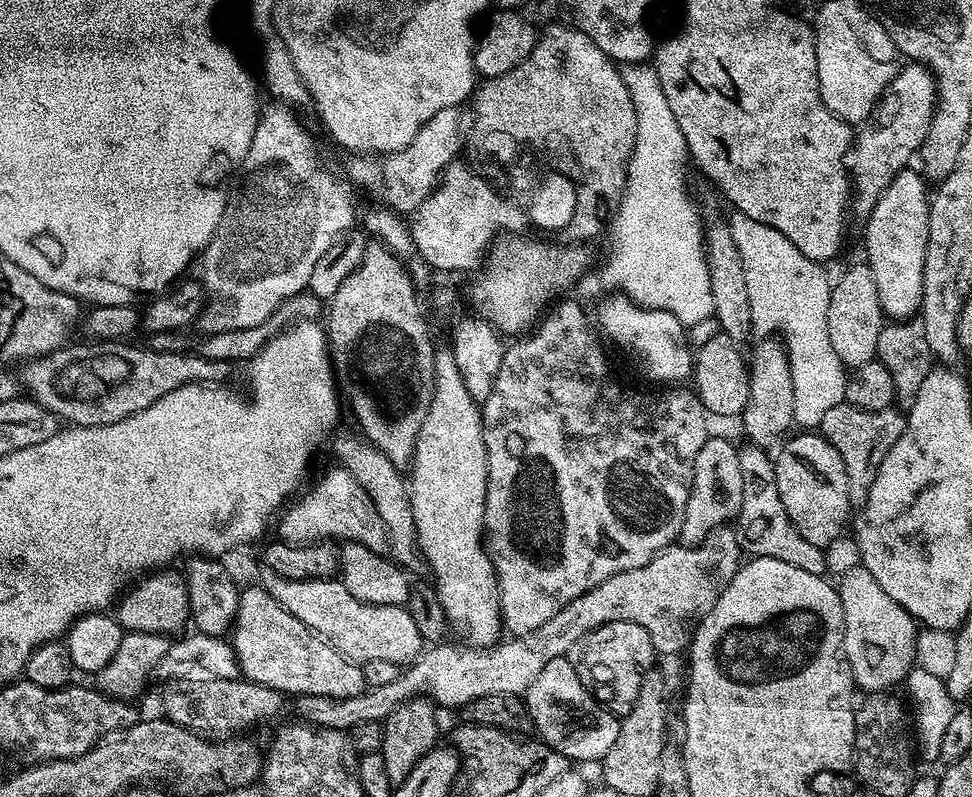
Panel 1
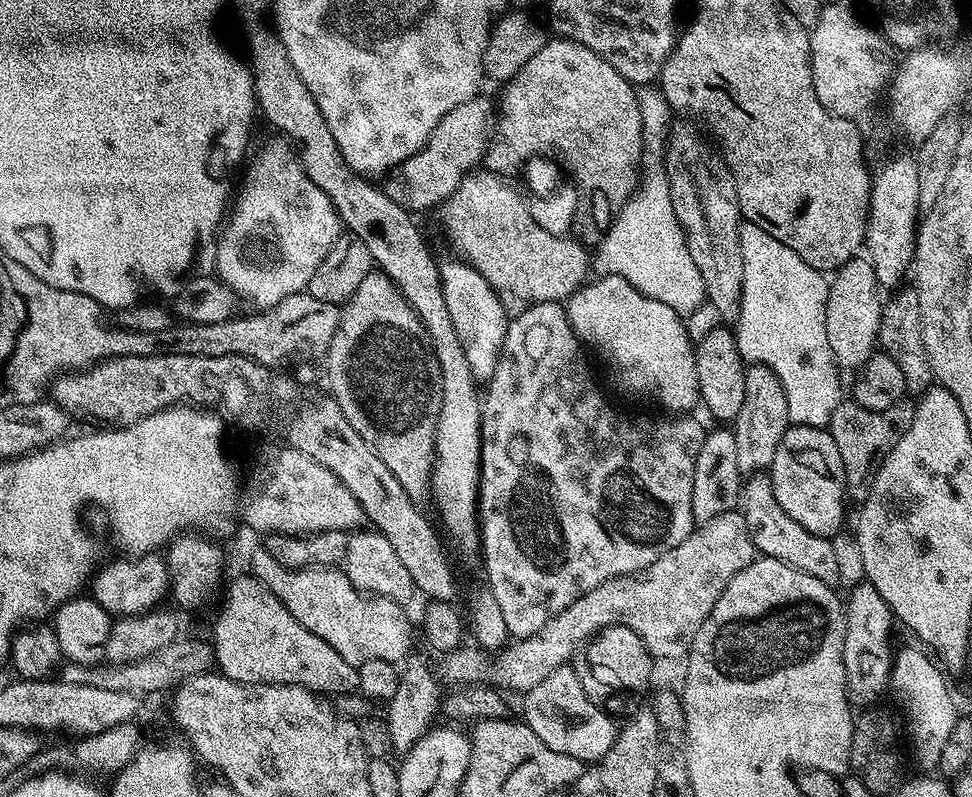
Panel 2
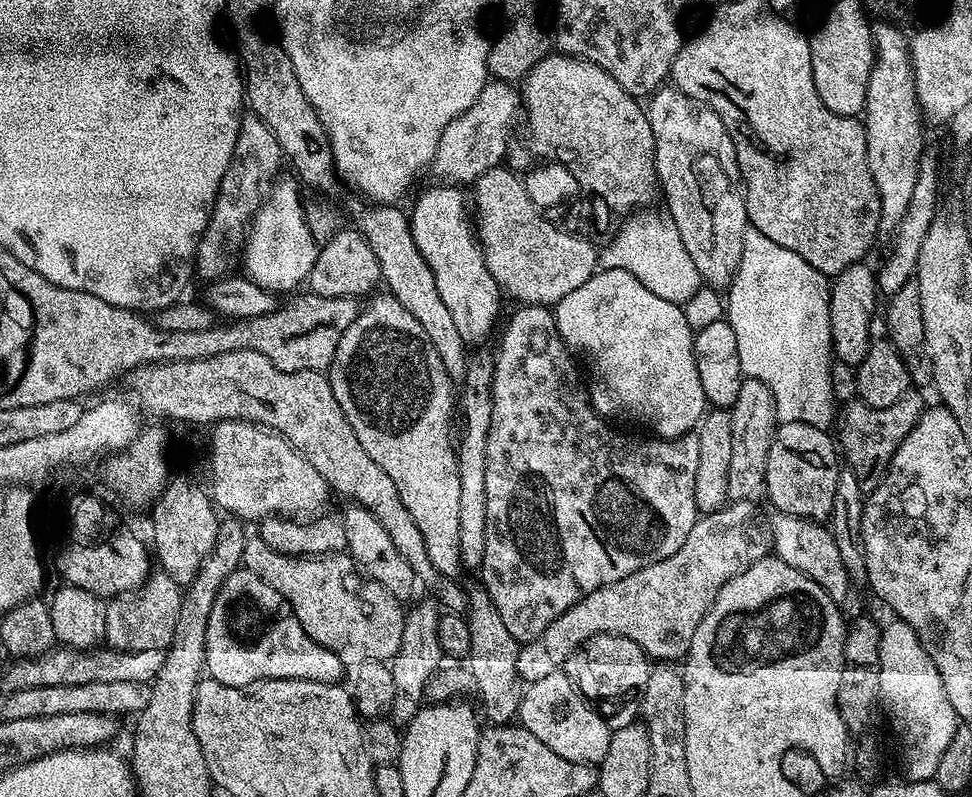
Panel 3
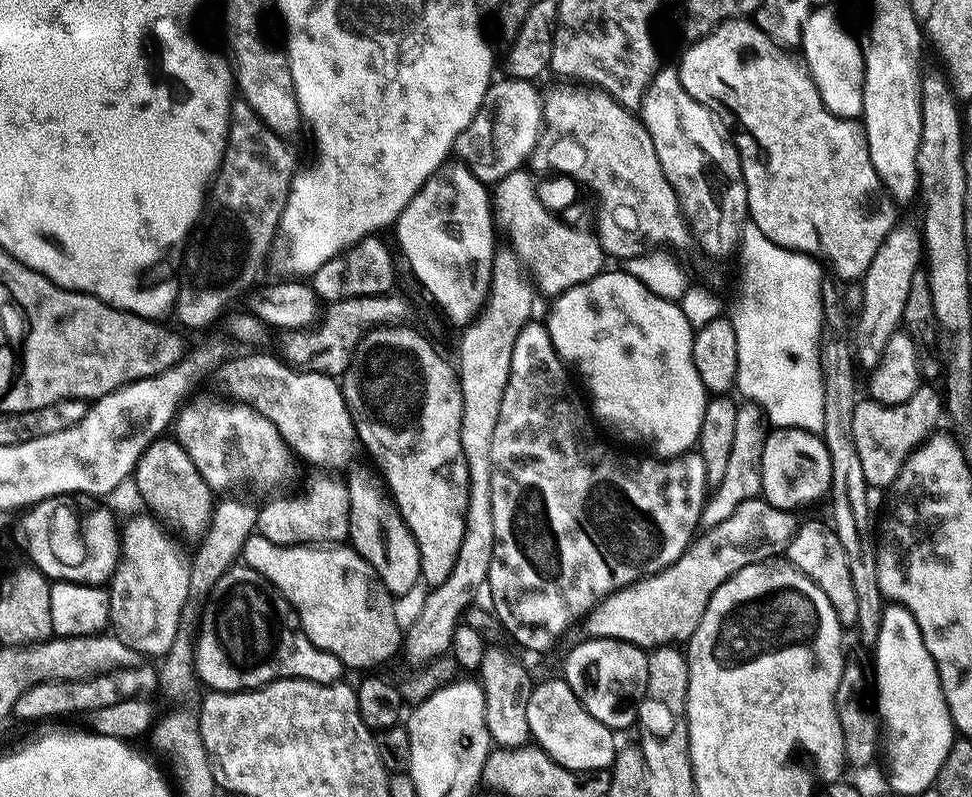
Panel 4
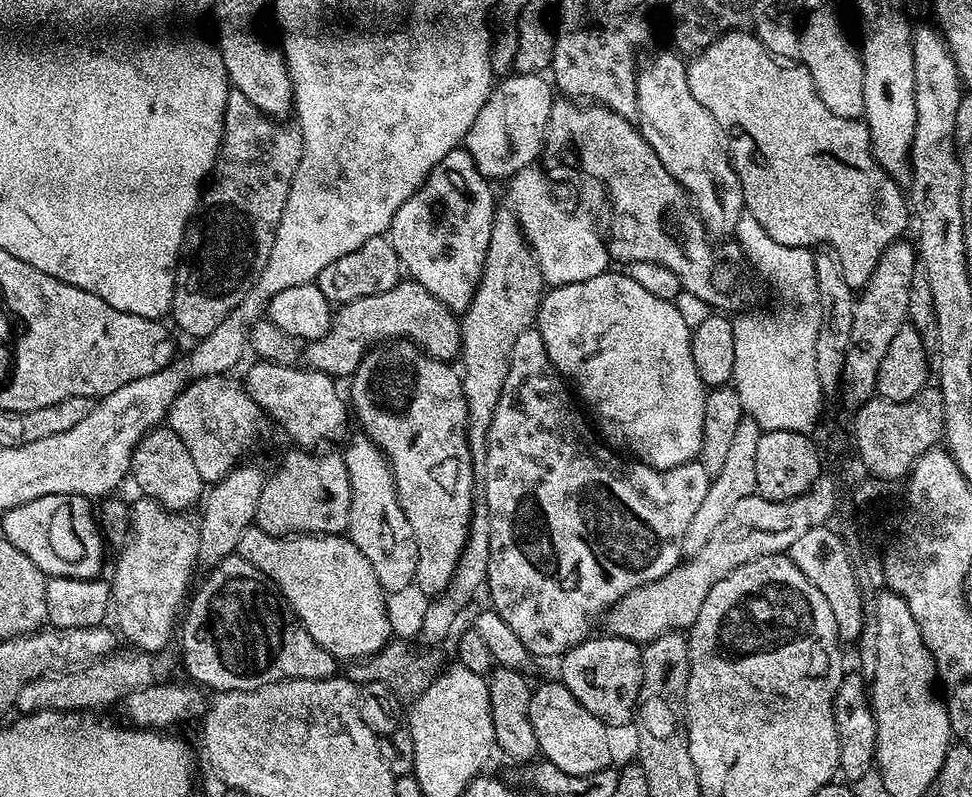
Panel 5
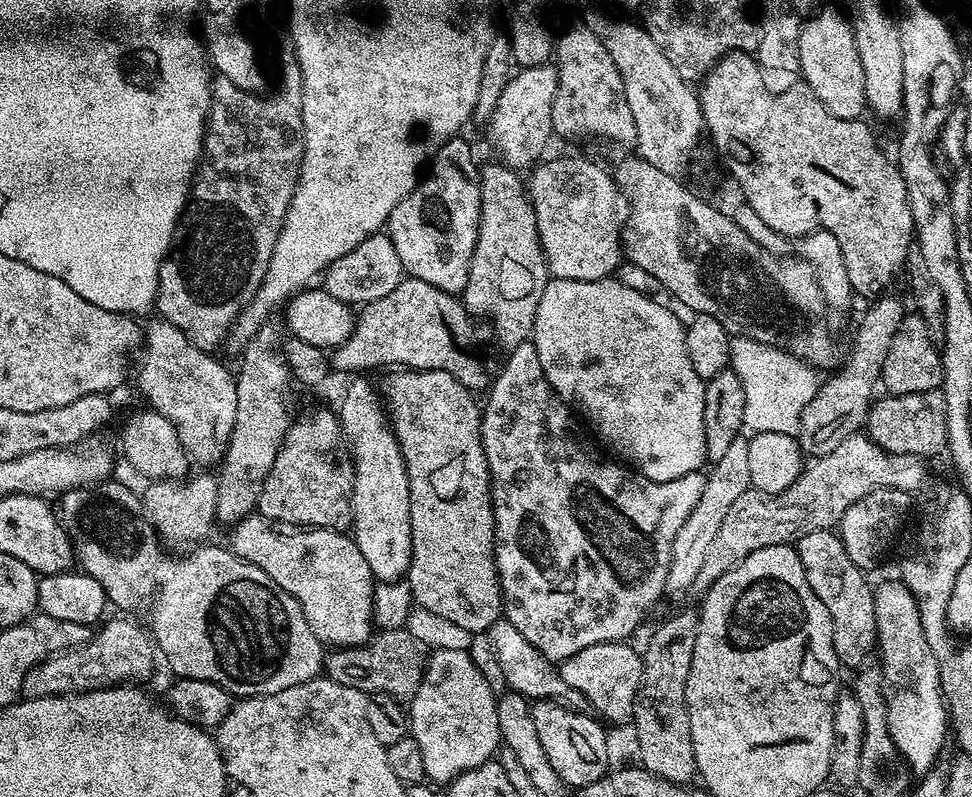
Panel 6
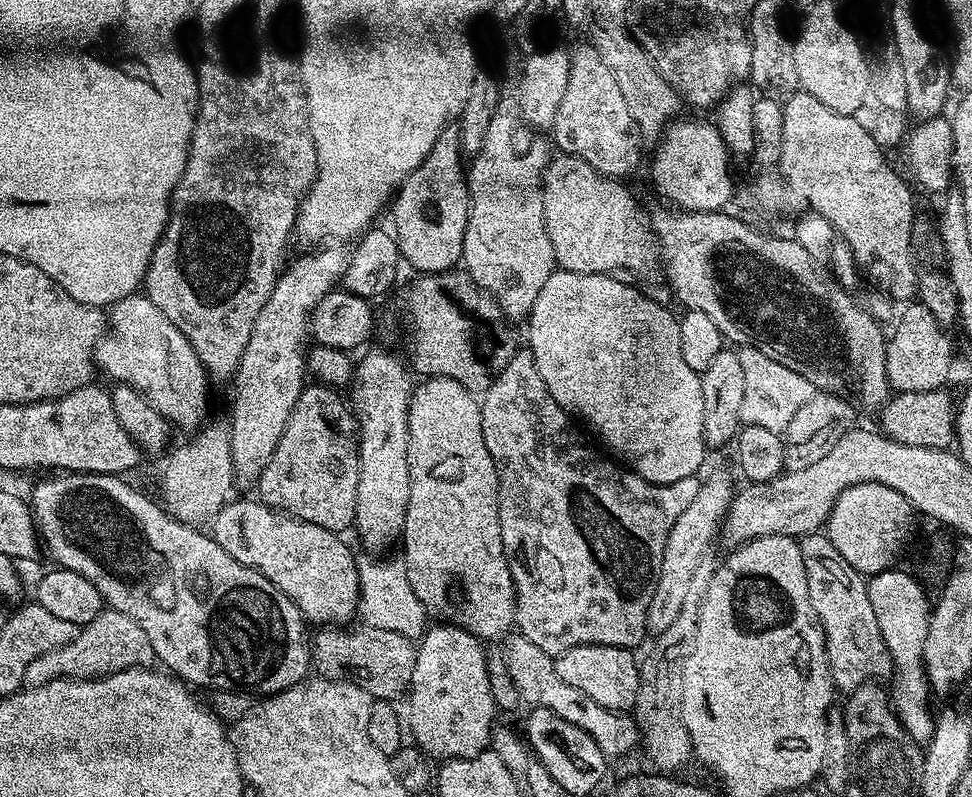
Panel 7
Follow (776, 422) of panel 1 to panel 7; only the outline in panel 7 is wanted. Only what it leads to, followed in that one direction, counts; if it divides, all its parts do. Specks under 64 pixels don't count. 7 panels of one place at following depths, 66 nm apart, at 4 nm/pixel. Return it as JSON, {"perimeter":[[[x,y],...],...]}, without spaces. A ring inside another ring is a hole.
{"perimeter":[[[716,472],[709,480],[705,479],[698,490],[698,498],[682,510],[678,522],[670,526],[670,534],[666,538],[666,546],[662,550],[662,566],[660,576],[656,579],[654,598],[650,598],[650,606],[646,610],[645,629],[649,633],[658,634],[673,625],[674,618],[681,613],[685,593],[688,592],[690,578],[700,565],[705,563],[704,551],[717,537],[728,507],[734,497],[732,480],[724,472]]]}

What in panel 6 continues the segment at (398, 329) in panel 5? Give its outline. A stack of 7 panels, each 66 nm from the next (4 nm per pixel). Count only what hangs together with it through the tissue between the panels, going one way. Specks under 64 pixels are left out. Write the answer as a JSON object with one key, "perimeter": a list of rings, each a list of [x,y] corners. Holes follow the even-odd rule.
{"perimeter":[[[405,278],[398,282],[398,286],[394,286],[394,290],[390,290],[390,294],[386,294],[386,298],[378,298],[374,302],[363,305],[359,309],[358,319],[353,323],[352,333],[345,338],[344,343],[338,345],[336,348],[331,349],[330,364],[333,369],[336,368],[340,372],[356,372],[352,374],[364,374],[367,368],[374,368],[378,364],[392,364],[388,366],[405,366],[407,368],[415,368],[417,370],[443,370],[446,374],[450,374],[455,380],[460,383],[464,388],[469,390],[477,390],[476,388],[485,389],[490,382],[490,372],[484,369],[484,360],[476,353],[476,340],[480,340],[484,336],[484,332],[480,328],[476,328],[477,321],[471,316],[464,308],[463,299],[459,295],[451,292],[443,292],[438,290],[430,282],[422,282],[421,280],[413,280]]]}

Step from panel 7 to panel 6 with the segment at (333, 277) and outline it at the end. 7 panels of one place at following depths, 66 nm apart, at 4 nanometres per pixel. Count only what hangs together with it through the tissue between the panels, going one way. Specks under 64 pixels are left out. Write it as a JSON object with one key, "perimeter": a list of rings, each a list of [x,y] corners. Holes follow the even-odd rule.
{"perimeter":[[[264,324],[262,330],[254,334],[252,341],[244,347],[240,373],[237,371],[234,376],[238,390],[236,422],[216,476],[216,524],[220,526],[235,526],[242,518],[257,511],[256,503],[262,494],[262,486],[288,433],[290,415],[284,391],[288,388],[290,371],[284,361],[282,335],[274,324]]]}

